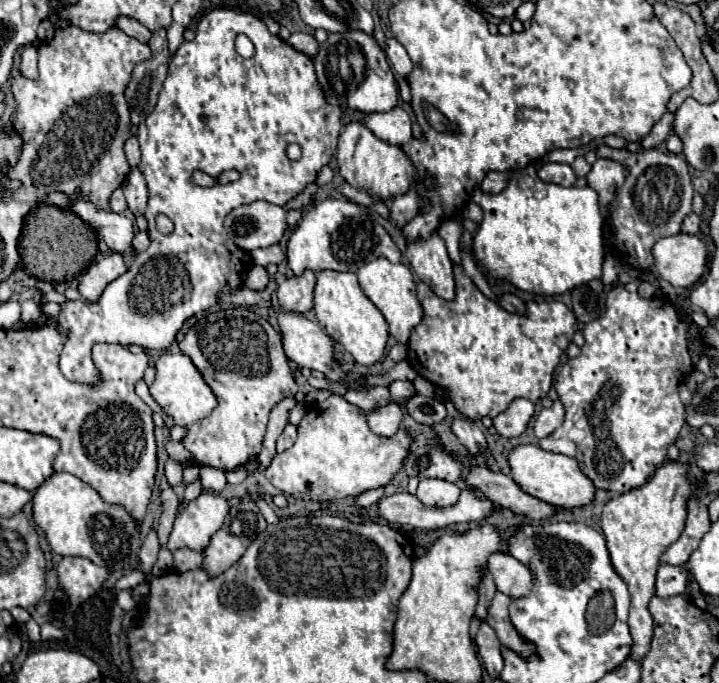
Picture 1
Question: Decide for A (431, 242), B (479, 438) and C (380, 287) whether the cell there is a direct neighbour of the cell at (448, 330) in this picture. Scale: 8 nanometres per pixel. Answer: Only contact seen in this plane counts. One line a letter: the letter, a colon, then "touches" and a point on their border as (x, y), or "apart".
A: touches (435, 291)
B: touches (471, 420)
C: touches (422, 311)

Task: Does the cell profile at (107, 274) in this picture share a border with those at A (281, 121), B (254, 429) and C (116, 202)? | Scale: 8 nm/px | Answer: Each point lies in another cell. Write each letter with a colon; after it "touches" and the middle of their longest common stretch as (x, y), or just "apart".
A: touches (105, 287)
B: apart
C: apart

